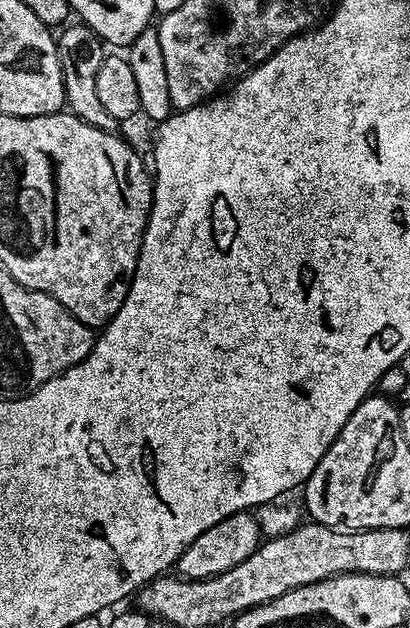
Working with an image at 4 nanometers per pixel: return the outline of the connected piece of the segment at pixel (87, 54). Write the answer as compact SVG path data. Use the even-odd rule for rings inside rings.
M65 24L56 37L56 50L60 56L67 112L74 114L82 123L90 123L90 127L98 127L107 133L119 134L122 129L121 121L114 119L114 115L110 115L110 111L102 107L102 99L98 99L98 67L102 67L106 56L105 42L101 41L94 30L88 28L87 25L72 24Z

